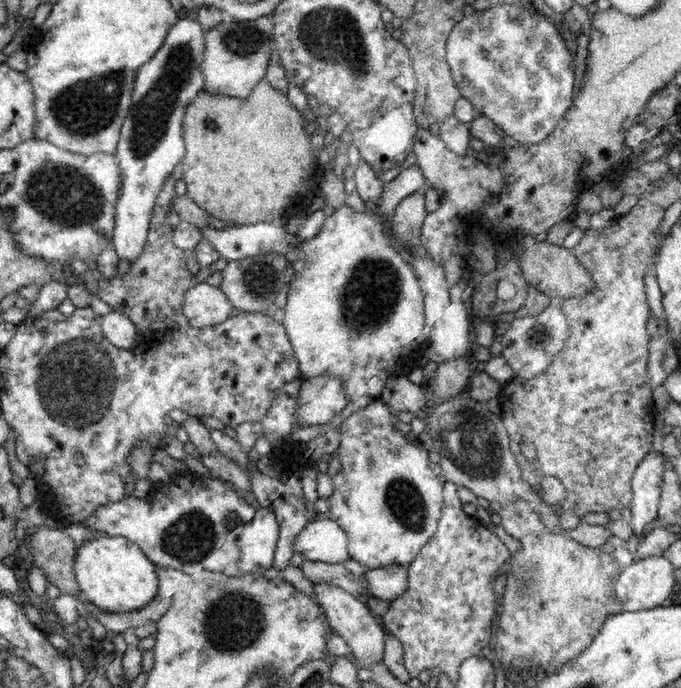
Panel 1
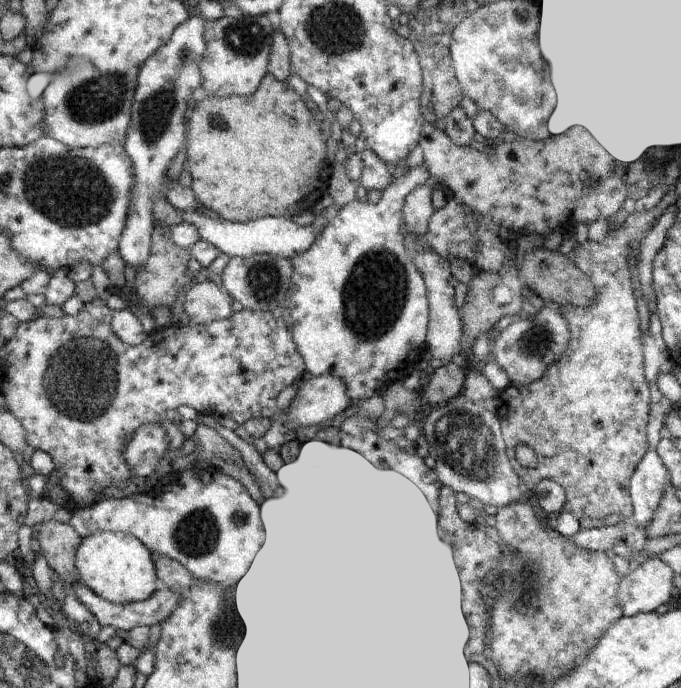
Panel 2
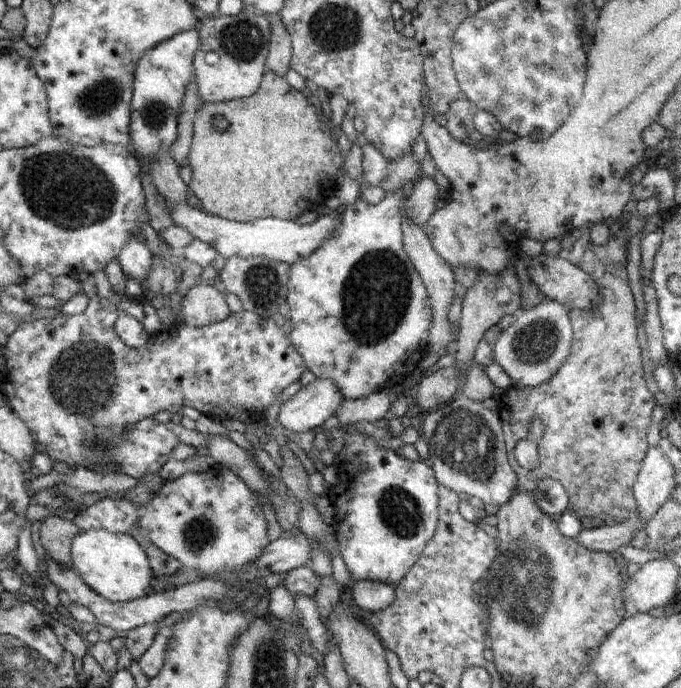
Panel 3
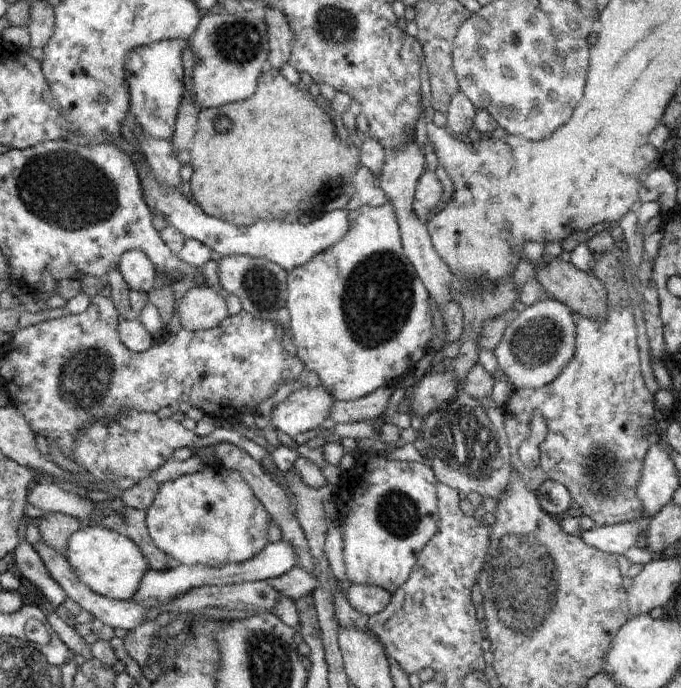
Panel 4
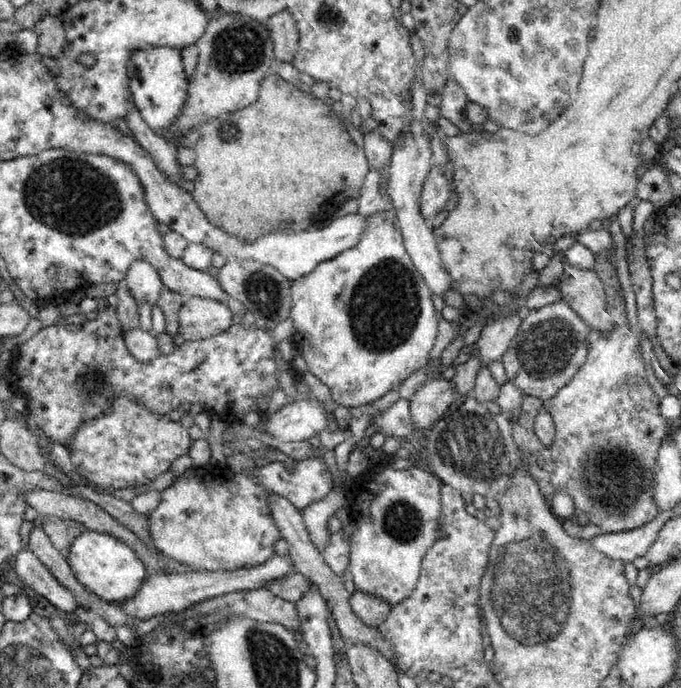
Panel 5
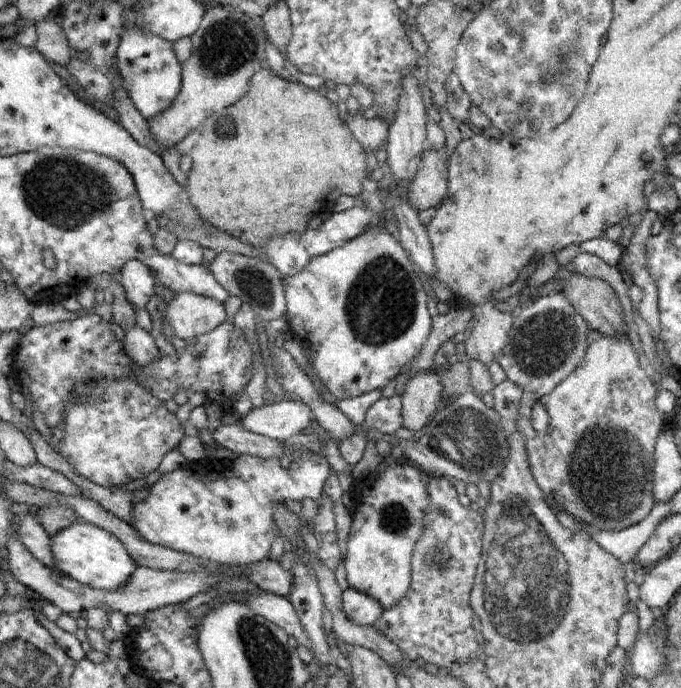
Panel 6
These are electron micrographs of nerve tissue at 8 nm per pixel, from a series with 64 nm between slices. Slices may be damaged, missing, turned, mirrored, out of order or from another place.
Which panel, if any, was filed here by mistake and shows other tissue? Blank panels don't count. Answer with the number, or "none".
none

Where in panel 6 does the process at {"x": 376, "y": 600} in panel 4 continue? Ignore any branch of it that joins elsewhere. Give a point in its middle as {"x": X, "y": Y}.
{"x": 361, "y": 609}

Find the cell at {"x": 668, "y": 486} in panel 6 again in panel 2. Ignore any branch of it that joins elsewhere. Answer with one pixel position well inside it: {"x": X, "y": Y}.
{"x": 649, "y": 484}

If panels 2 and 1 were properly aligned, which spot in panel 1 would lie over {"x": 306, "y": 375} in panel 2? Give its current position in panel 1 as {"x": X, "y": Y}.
{"x": 301, "y": 379}

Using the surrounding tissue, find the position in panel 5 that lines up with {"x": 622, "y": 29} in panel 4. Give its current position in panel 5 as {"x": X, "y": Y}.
{"x": 616, "y": 23}

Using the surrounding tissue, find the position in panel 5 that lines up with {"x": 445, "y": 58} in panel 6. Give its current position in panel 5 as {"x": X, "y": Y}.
{"x": 439, "y": 52}

